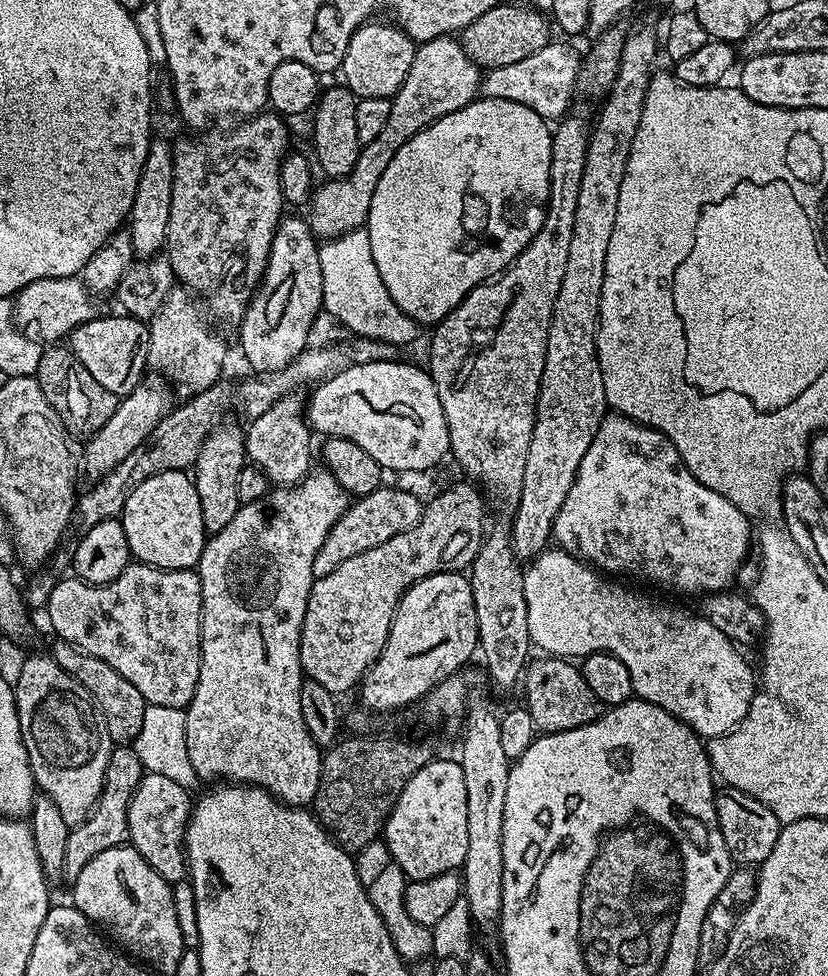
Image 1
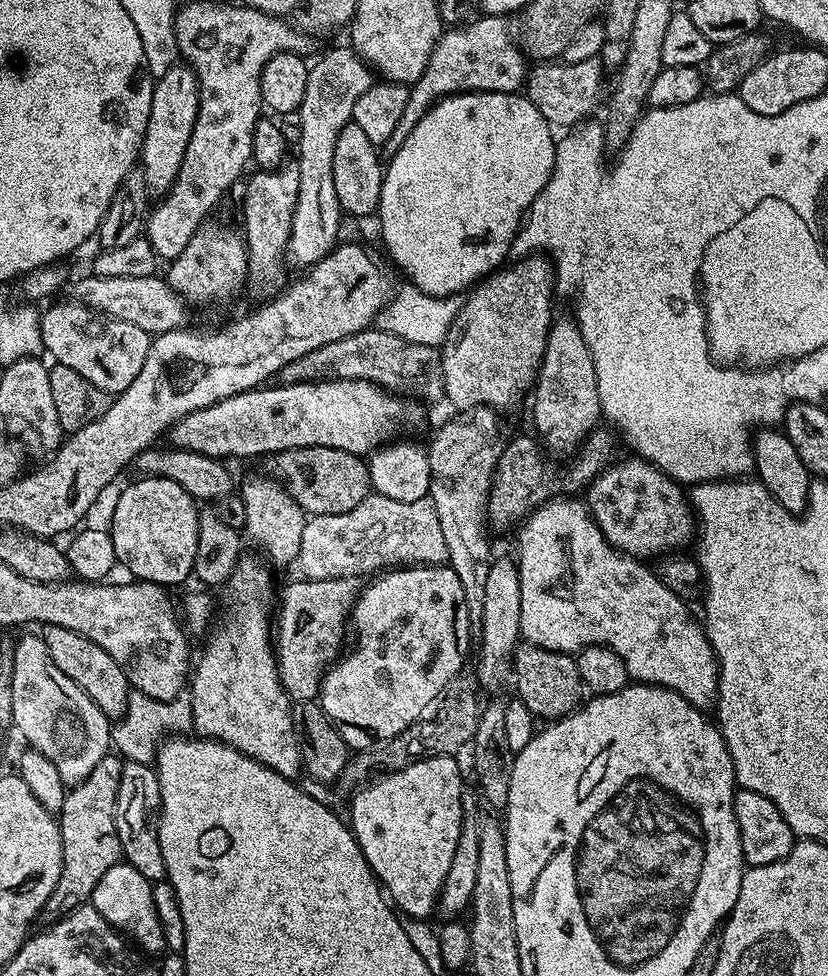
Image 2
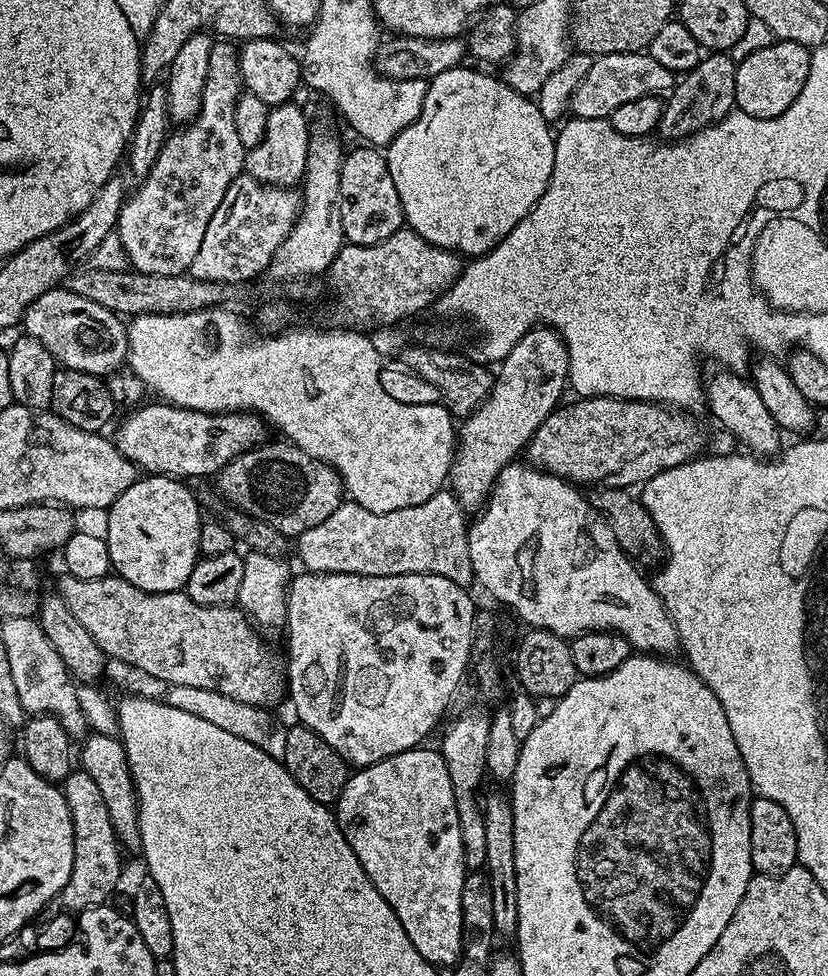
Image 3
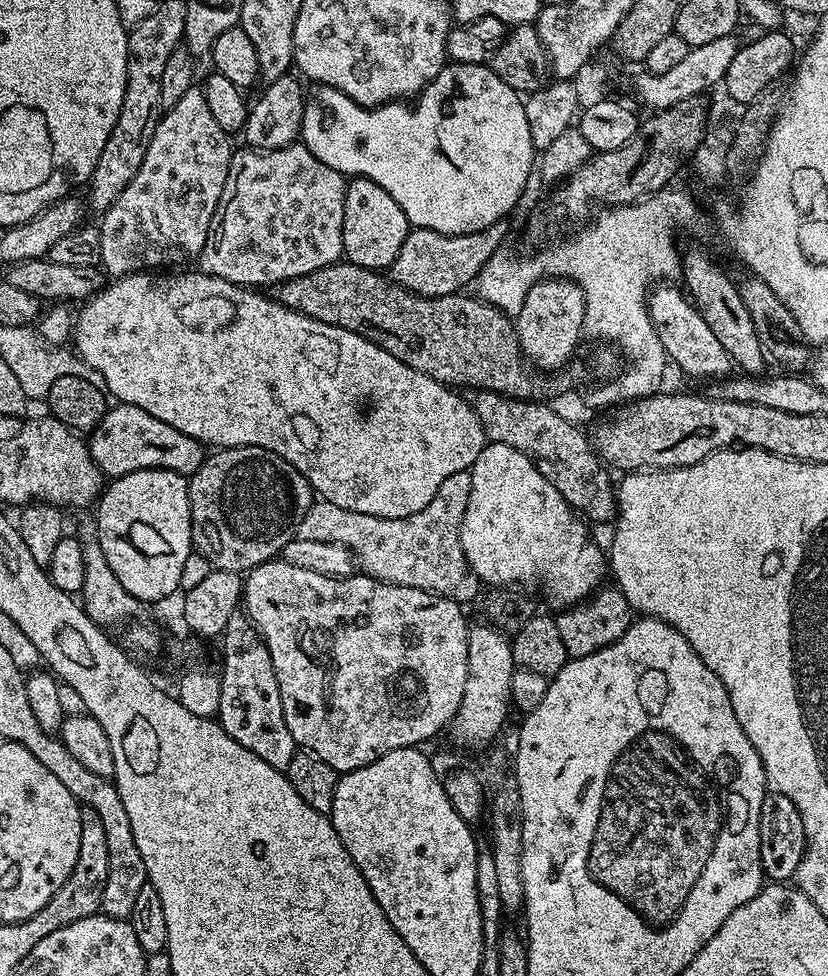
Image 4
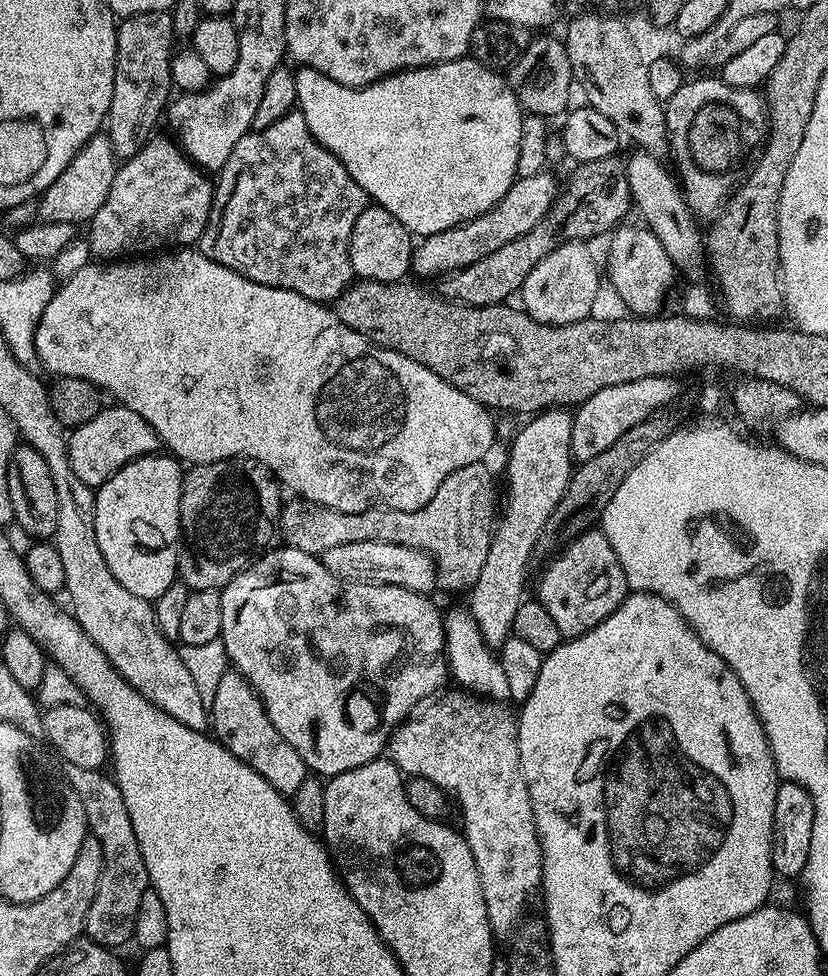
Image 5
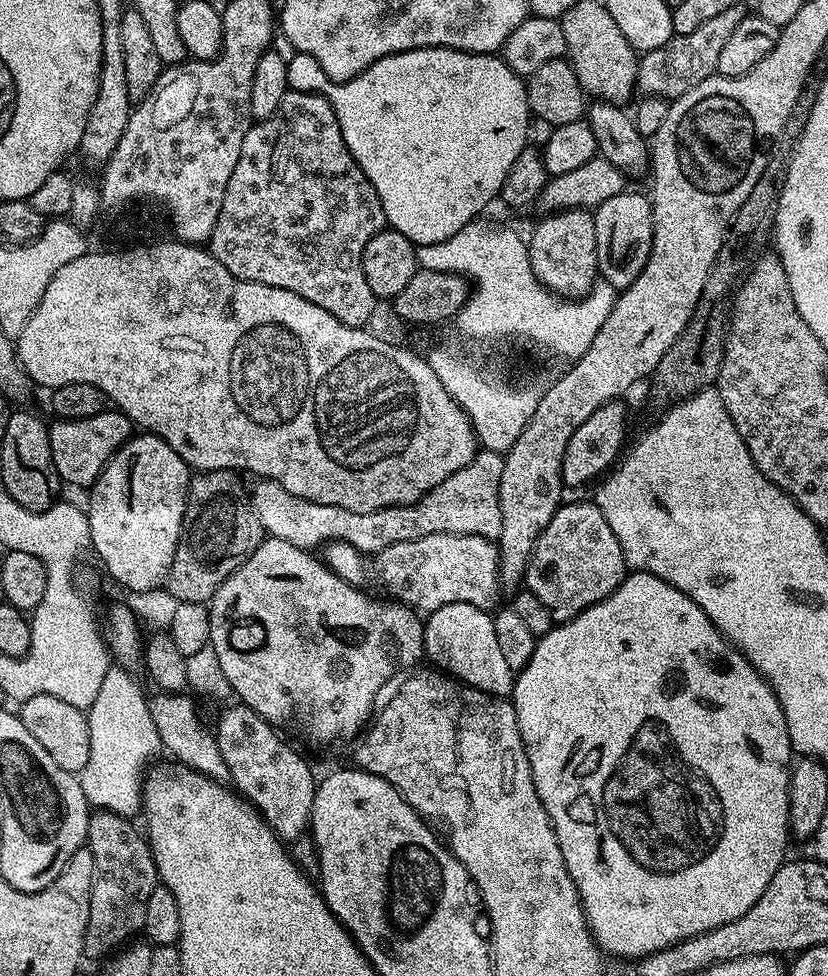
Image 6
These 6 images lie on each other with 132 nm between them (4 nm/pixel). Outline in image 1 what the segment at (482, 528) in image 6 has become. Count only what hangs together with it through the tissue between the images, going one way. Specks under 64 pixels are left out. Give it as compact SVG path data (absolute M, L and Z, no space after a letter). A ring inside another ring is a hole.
M381 486L370 494L359 497L349 503L348 508L334 522L330 534L326 534L326 542L322 542L322 550L318 550L318 558L314 558L314 577L330 574L330 570L338 570L346 558L355 558L366 550L374 550L374 546L382 546L386 538L394 538L394 534L402 534L410 530L420 521L424 513L424 504L412 492L403 492L400 488Z

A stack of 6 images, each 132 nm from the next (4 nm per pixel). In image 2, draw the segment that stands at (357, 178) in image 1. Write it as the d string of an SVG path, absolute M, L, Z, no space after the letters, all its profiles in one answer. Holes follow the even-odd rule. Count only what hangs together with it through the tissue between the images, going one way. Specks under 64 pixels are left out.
M485 15L463 26L449 27L430 54L426 70L408 88L406 110L402 110L398 126L394 126L394 134L390 134L388 141L382 145L383 155L390 158L400 149L410 130L414 130L414 126L422 122L422 118L436 101L462 92L519 93L525 87L529 71L529 61L514 35L514 24L509 17Z

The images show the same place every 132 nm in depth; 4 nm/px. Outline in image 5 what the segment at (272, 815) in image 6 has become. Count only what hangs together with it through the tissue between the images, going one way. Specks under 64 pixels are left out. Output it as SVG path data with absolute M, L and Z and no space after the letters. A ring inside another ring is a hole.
M228 670L222 674L210 707L210 728L215 739L226 746L234 758L258 770L258 774L262 774L262 778L266 778L266 782L270 782L270 786L274 786L274 790L283 796L293 797L302 782L310 776L310 769L298 750L294 750L294 746L290 746L290 742L274 730L274 722L270 722L254 686L250 686L248 679L238 671Z

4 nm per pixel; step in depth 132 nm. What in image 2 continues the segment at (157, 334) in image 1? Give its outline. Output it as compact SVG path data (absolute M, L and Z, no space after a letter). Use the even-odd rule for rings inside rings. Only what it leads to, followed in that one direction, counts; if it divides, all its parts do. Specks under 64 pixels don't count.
M205 222L200 225L186 248L167 266L166 279L170 287L185 301L196 304L212 304L215 300L228 300L248 278L248 243L243 231L222 224Z

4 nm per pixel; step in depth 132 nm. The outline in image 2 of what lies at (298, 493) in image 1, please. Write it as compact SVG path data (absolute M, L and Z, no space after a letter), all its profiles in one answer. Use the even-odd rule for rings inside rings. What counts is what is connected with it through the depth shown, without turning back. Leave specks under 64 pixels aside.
M244 554L236 563L236 569L230 574L226 591L233 608L216 629L213 627L207 633L209 636L204 644L204 653L201 654L197 664L195 661L194 671L190 676L192 728L197 737L218 740L226 746L237 748L242 754L254 758L262 766L283 776L299 777L304 760L300 751L298 734L295 732L292 721L294 704L289 700L280 681L280 666L274 647L272 576L254 557Z

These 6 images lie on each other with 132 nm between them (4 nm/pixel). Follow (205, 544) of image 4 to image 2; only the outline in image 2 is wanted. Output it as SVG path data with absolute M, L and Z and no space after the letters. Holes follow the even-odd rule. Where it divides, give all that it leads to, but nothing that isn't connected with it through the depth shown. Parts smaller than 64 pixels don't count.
M330 446L291 448L275 453L274 460L275 475L308 516L346 514L346 510L354 510L354 506L373 491L365 457L355 456L346 450L334 450Z

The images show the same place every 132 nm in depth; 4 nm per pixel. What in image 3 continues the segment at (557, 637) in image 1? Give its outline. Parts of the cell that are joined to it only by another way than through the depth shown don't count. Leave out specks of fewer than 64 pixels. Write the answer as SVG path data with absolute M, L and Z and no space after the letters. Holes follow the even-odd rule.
M524 462L507 464L502 474L498 474L488 501L477 516L479 516L478 520L476 522L474 520L469 525L467 540L467 545L470 546L471 566L476 576L475 581L478 584L481 583L483 588L496 599L509 604L528 623L529 629L541 628L565 638L575 638L582 632L617 632L619 636L624 636L631 642L637 653L651 654L661 658L671 657L672 651L680 648L678 630L666 610L664 600L652 587L649 577L647 575L644 577L636 561L627 556L622 546L618 546L618 538L614 538L614 530L610 530L610 526L600 517L600 512L592 508L587 495L579 487L569 483L567 479L551 476L550 473L541 472L539 468L533 468Z

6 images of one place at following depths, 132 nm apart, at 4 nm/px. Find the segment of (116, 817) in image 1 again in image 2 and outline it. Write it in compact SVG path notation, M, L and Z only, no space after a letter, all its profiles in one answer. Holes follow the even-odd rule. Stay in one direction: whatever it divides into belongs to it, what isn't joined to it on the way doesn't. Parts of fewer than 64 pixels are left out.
M109 754L64 793L64 801L58 813L60 837L62 838L62 874L58 886L50 894L46 905L53 917L69 916L76 908L87 905L94 894L94 886L110 866L121 863L120 839L116 825L118 782L122 782L125 761L119 755Z

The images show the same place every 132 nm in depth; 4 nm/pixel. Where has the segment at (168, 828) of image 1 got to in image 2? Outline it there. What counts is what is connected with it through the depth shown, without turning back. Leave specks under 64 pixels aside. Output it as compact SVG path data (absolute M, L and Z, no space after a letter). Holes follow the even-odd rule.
M125 763L122 782L118 782L116 825L123 859L134 866L142 878L153 882L165 879L166 866L162 862L160 845L160 777L152 764Z

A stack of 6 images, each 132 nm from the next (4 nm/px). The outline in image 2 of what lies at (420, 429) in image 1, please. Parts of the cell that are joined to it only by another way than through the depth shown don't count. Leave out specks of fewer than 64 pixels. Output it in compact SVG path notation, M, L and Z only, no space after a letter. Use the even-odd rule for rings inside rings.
M325 378L298 384L281 383L280 388L272 387L251 388L248 392L219 400L214 406L206 406L202 410L194 410L194 414L186 414L186 418L182 418L170 429L171 443L190 452L217 458L264 456L267 452L275 454L291 448L310 446L330 446L334 450L346 450L355 456L367 457L393 438L399 437L396 436L399 432L412 432L424 424L423 403L393 394L389 389L368 380Z

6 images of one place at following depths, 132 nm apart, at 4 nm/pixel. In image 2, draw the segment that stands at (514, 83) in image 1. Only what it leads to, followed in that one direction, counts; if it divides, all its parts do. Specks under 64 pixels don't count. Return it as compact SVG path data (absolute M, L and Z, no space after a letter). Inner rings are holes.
M599 56L573 64L540 62L526 77L526 95L529 102L538 106L542 118L546 118L548 124L557 129L568 130L591 117L588 115L595 110L596 103L600 100L600 87L604 84L604 75L606 69Z

